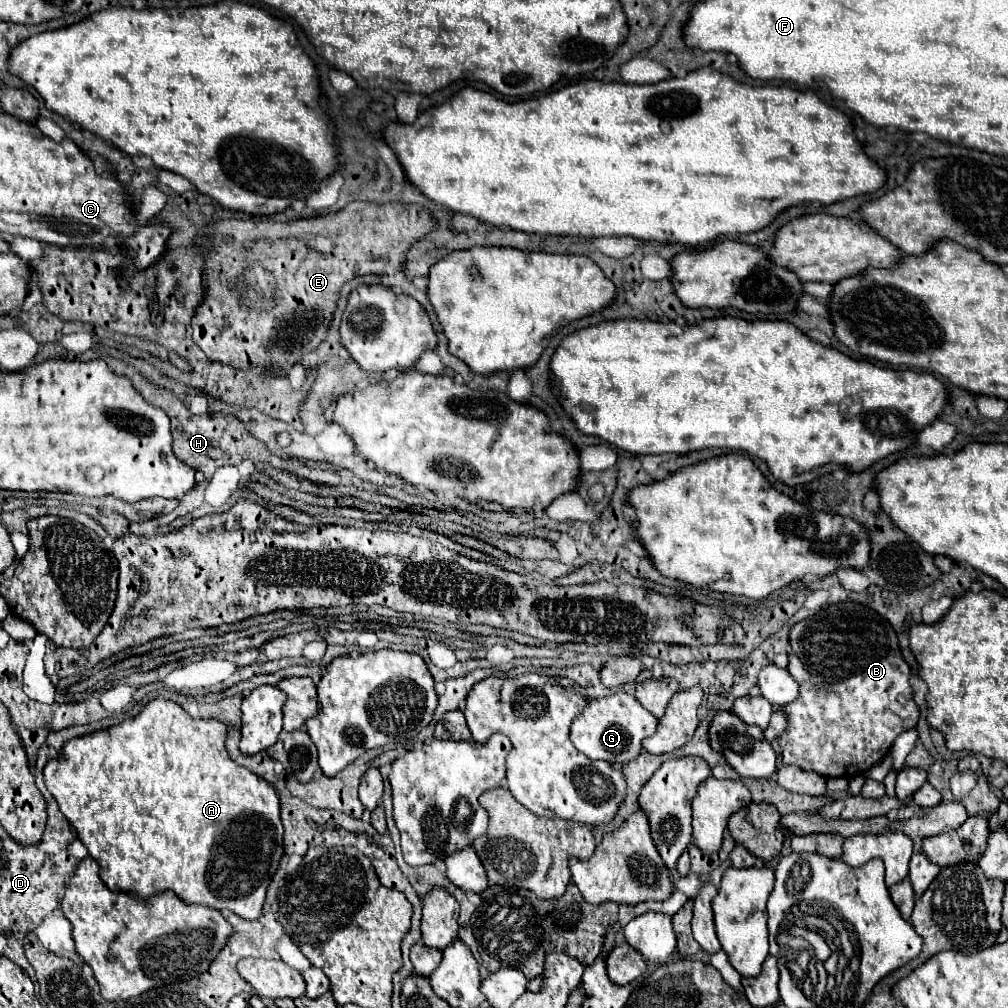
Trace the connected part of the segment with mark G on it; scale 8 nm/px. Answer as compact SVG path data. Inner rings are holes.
M618 691L614 695L588 701L584 711L570 725L570 741L576 745L576 749L586 753L588 759L602 759L622 765L642 751L642 739L652 735L656 731L656 725L658 719L646 711L636 701L636 697Z

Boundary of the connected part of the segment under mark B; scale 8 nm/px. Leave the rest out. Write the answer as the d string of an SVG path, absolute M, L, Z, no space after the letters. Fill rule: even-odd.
M838 603L796 623L790 629L786 669L800 685L800 693L790 705L780 707L786 715L786 729L780 737L776 737L776 741L780 743L784 763L798 765L824 777L852 779L856 775L864 775L864 771L880 763L888 755L894 739L918 723L920 713L908 683L910 667L902 659L898 637L892 625L870 607L858 603Z

